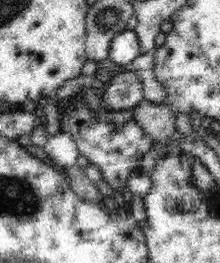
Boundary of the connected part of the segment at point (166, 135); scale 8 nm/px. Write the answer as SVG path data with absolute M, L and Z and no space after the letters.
M142 99L134 108L133 118L146 134L160 144L168 144L177 131L176 114L172 114L164 103L153 103Z

